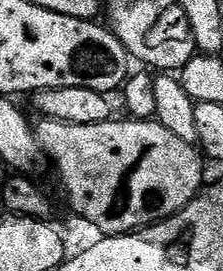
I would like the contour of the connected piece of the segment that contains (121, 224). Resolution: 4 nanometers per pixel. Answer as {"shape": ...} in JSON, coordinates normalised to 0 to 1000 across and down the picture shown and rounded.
{"shape":[[[193,439],[170,450],[166,502],[206,576],[247,605],[247,638],[300,694],[318,756],[462,867],[596,860],[740,815],[803,786],[915,694],[910,594],[919,579],[879,539],[794,513],[758,469],[695,439],[565,439],[457,446],[430,461],[296,461]]]}

